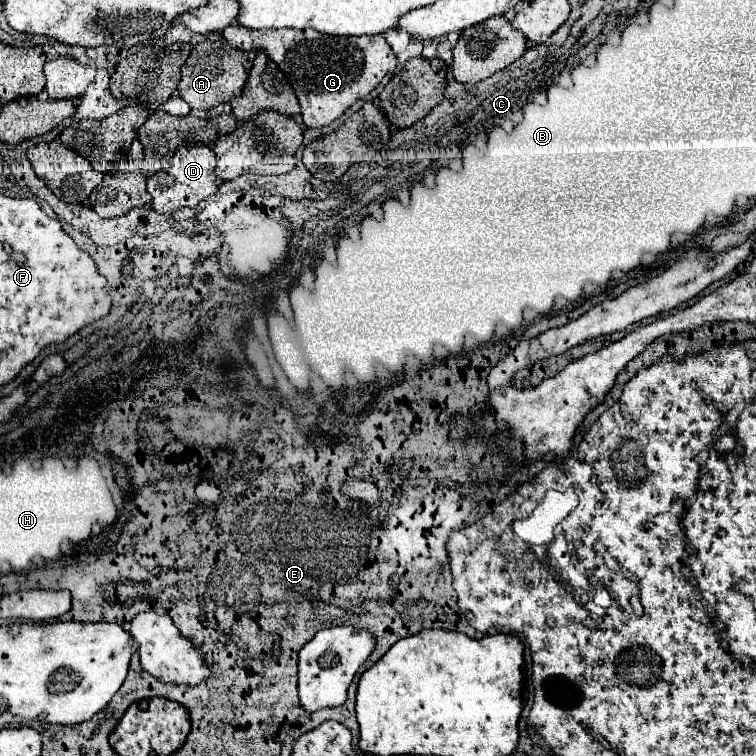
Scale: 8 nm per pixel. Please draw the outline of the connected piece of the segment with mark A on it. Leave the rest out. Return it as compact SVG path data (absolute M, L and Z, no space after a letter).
M217 37L207 39L191 51L191 57L181 67L181 81L177 89L193 109L213 109L241 95L253 59L255 51L239 51L231 45L225 45L225 41L219 41Z

